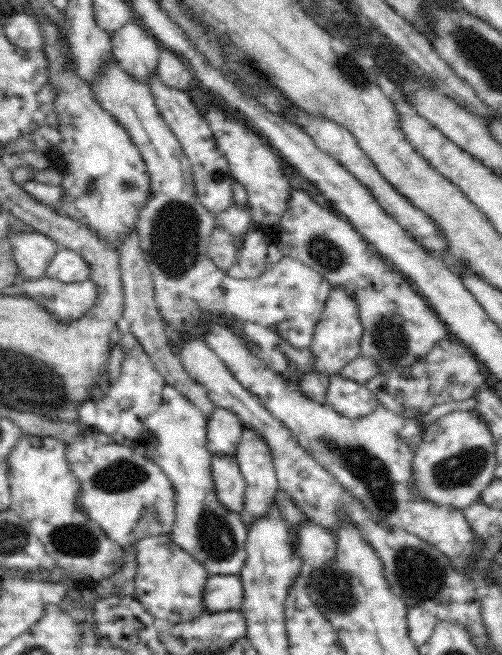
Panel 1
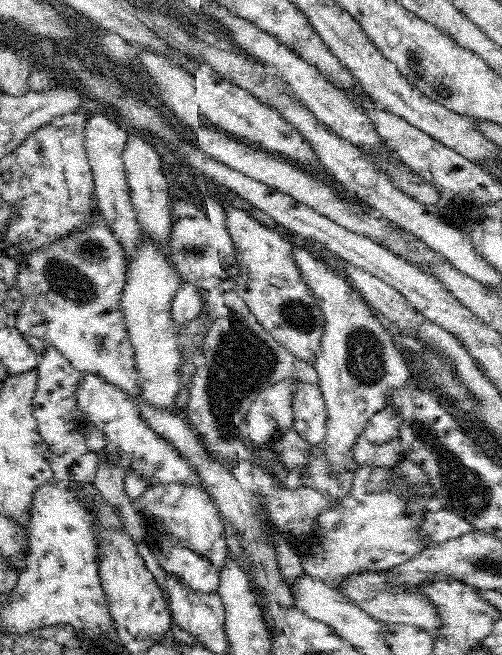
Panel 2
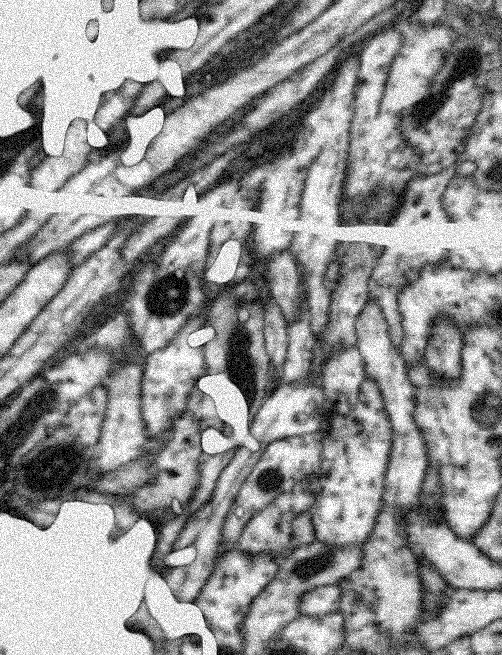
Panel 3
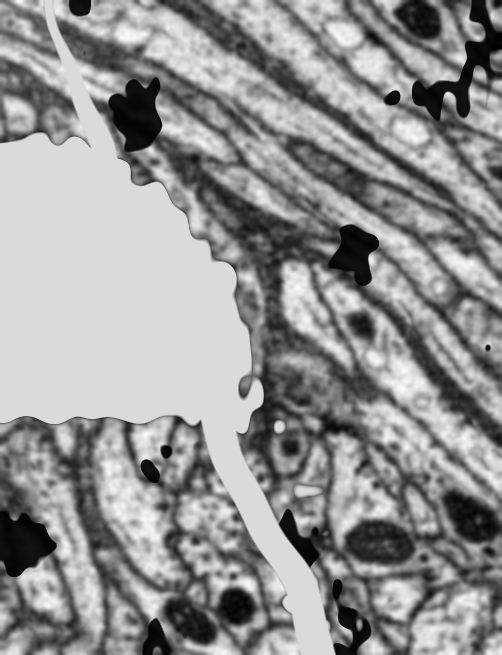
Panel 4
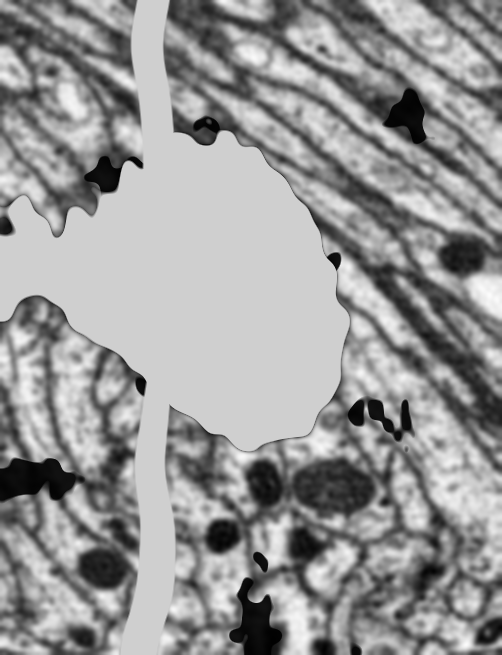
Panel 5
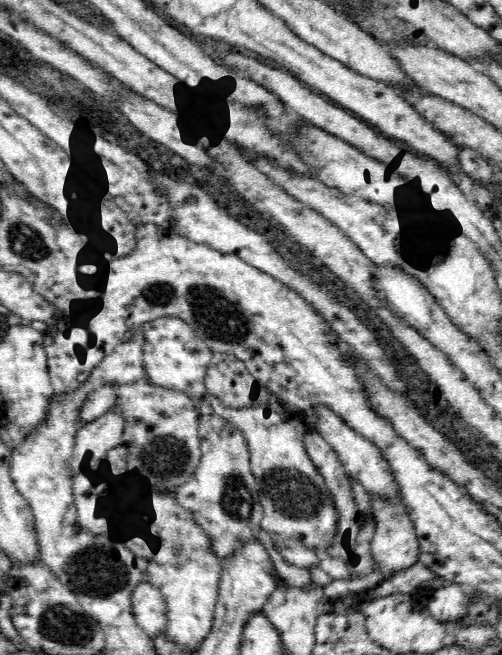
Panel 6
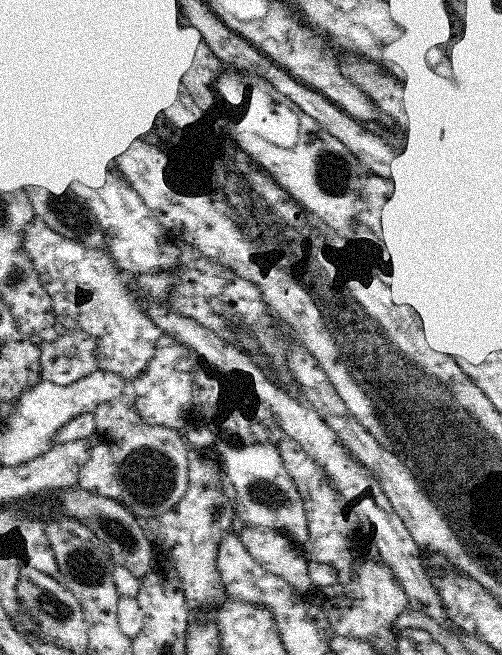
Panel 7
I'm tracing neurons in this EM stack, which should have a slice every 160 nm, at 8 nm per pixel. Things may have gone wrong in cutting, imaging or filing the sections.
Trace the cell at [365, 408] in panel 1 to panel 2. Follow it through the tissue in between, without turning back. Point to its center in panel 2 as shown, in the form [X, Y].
[309, 412]

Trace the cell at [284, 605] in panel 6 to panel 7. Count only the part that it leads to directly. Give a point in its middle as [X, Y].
[249, 633]

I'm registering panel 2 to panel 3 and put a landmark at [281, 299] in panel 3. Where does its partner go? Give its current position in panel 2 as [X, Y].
[175, 353]

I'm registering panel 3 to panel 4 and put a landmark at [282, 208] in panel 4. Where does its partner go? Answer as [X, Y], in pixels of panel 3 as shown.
[257, 134]

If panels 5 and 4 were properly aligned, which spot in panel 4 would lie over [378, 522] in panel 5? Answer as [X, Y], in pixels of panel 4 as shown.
[416, 582]

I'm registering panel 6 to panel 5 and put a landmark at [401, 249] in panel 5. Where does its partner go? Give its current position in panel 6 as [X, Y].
[360, 245]

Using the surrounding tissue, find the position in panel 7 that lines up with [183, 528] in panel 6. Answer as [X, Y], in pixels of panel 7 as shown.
[163, 536]

